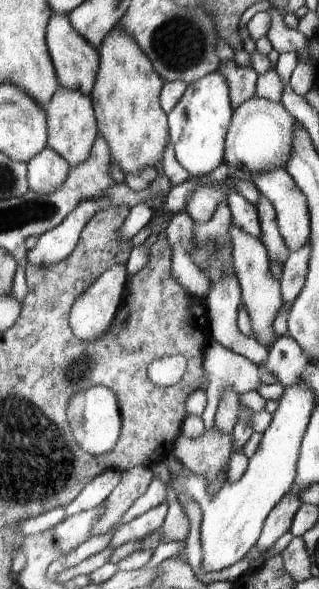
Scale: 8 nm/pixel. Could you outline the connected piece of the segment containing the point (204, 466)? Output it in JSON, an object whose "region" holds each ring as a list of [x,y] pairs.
{"region":[[[211,427],[196,439],[179,435],[175,439],[173,454],[185,466],[197,476],[205,478],[208,488],[217,483],[217,478],[224,473],[227,480],[227,462],[233,448],[231,433],[223,434],[217,428]]]}

